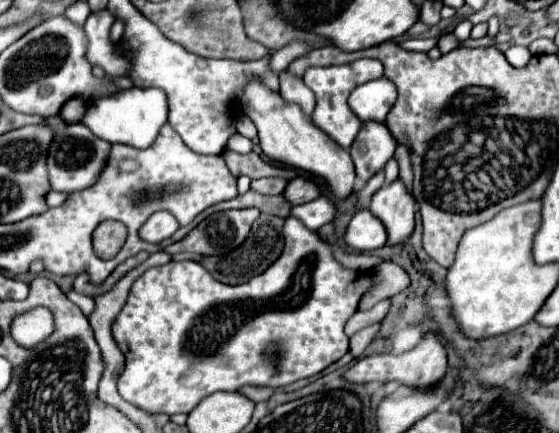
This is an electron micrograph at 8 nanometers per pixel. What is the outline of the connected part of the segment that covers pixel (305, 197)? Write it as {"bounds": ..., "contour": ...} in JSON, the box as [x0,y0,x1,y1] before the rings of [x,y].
{"bounds":[285,176,321,206],"contour":[[[303,176],[291,180],[291,182],[287,184],[287,188],[285,188],[285,198],[287,198],[293,206],[295,206],[295,204],[311,202],[311,200],[315,200],[315,198],[319,198],[319,196],[321,196],[319,186],[317,186],[313,180],[303,178]]]}

